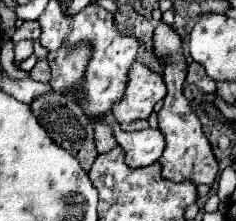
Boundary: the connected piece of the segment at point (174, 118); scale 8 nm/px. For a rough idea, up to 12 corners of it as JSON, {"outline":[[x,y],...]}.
{"outline":[[170,25],[154,29],[168,95],[158,113],[174,183],[212,185],[218,163],[182,93],[186,61]]}

